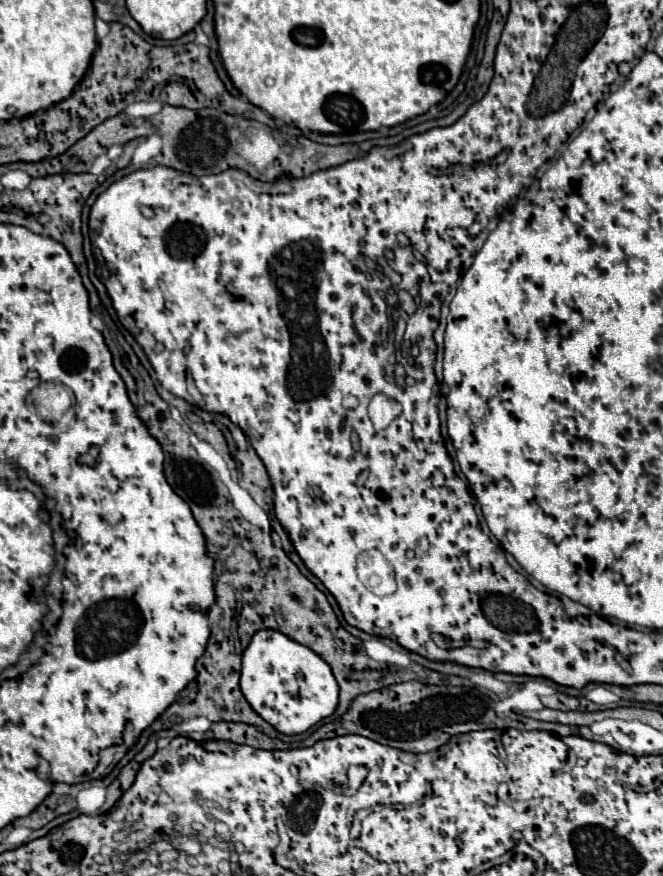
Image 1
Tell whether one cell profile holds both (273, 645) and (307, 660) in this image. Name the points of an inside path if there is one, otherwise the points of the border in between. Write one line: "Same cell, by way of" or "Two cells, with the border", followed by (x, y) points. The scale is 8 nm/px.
Same cell, by way of (290, 656)

